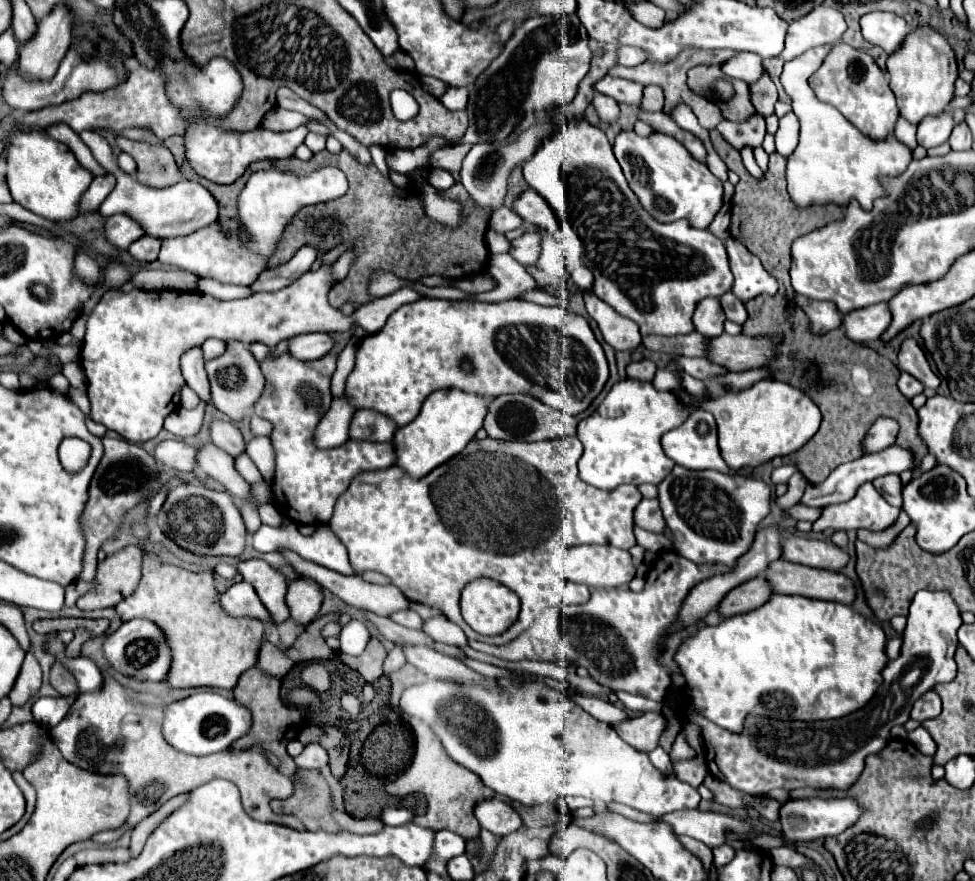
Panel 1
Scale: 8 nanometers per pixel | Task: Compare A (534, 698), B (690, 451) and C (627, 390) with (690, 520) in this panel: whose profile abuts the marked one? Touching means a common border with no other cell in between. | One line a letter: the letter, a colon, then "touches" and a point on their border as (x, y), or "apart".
A: apart
B: touches (726, 472)
C: touches (666, 476)

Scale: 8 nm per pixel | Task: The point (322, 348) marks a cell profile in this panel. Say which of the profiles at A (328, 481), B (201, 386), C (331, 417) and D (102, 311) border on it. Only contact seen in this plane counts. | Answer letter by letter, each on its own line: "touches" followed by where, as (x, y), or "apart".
A: touches (305, 360)
B: apart
C: apart
D: touches (310, 333)

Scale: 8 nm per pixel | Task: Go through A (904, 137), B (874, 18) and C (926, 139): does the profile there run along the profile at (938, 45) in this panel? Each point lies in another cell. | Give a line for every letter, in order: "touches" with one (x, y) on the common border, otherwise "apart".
A: touches (907, 121)
B: touches (901, 44)
C: touches (932, 115)

